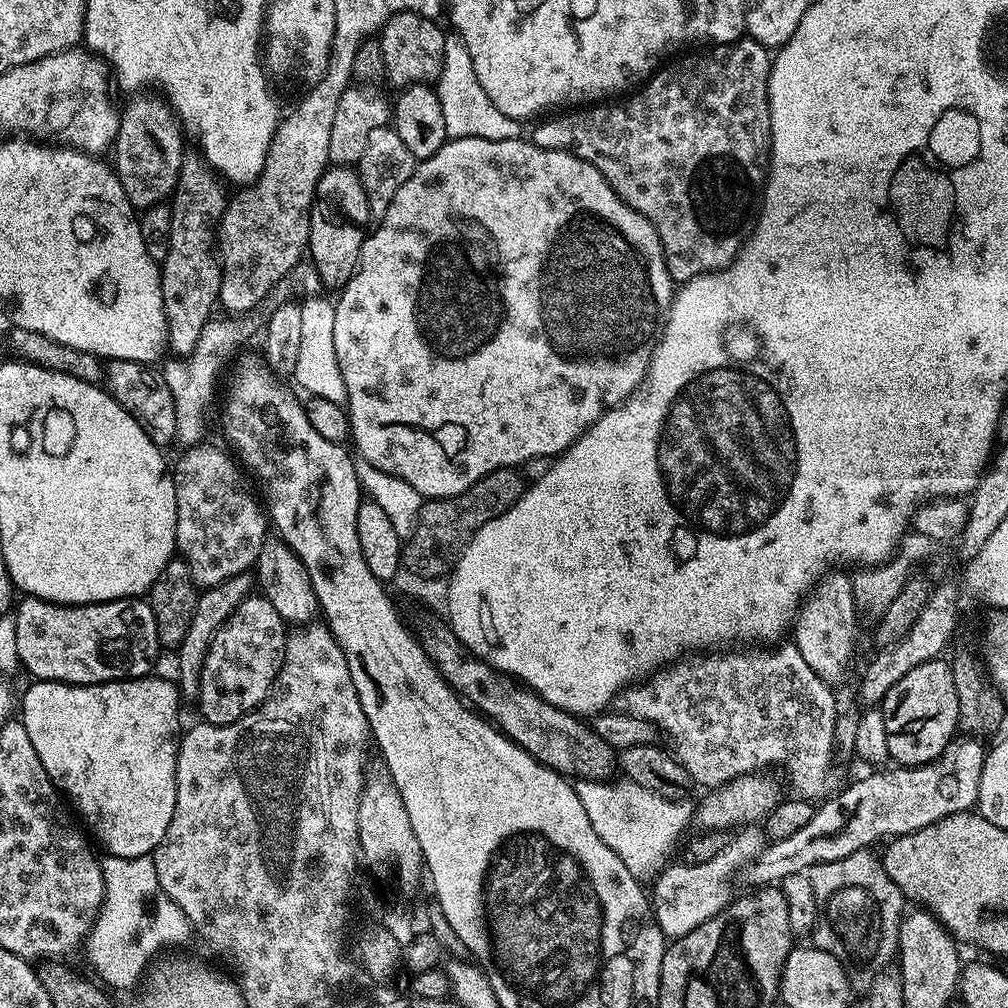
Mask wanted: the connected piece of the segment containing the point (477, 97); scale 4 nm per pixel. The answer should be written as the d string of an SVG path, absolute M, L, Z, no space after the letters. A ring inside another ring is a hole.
M455 32L444 39L443 70L435 85L439 95L439 104L445 119L446 134L449 139L458 137L486 138L487 141L510 141L519 139L523 125L506 114L502 114L477 80L473 59L469 48Z

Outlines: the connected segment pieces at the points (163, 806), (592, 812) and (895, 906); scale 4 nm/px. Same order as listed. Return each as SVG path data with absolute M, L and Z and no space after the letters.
M149 674L138 680L111 680L102 686L58 686L55 680L39 681L40 688L28 688L24 692L24 716L22 722L26 726L26 734L30 734L30 746L38 750L38 758L57 789L70 801L73 809L80 808L79 819L88 823L87 831L93 837L104 843L104 852L110 856L122 858L138 858L155 852L162 842L166 830L170 826L170 818L174 818L176 805L176 750L180 728L180 700L182 693L175 683L168 680L159 680L156 674Z
M577 779L574 787L580 795L582 810L586 810L586 818L590 818L590 826L594 826L594 834L625 862L633 862L643 852L666 851L693 819L693 805L684 800L667 800L654 790L631 782L616 783Z
M872 850L855 852L841 860L815 864L806 873L810 878L810 886L814 886L814 898L818 902L820 915L819 923L810 933L811 943L839 958L853 989L860 994L867 993L876 976L887 967L885 965L891 958L893 961L897 955L900 943L900 921L906 912L904 893L890 878L890 874L886 874L883 859L877 853L875 856L873 852Z

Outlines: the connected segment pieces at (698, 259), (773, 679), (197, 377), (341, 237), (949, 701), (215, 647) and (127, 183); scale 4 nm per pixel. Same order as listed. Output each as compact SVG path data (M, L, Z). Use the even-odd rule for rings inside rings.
M751 38L717 44L709 49L697 56L681 55L676 58L681 60L665 63L646 86L625 99L629 99L625 104L612 102L607 106L568 110L565 116L541 119L541 124L530 133L532 143L540 148L572 152L590 162L626 206L652 223L664 251L670 278L677 285L704 272L717 272L732 263L754 227L758 197L770 167L772 131L768 79L773 57L769 49Z
M781 643L777 652L768 652L772 650L728 650L725 656L716 656L720 654L704 654L699 658L686 658L681 662L675 663L673 666L660 670L651 678L645 679L643 682L637 683L635 686L629 686L622 693L623 711L630 716L638 718L646 718L656 723L659 729L669 732L672 740L676 743L674 747L674 755L677 760L682 762L682 766L686 766L686 770L690 774L690 778L697 785L701 784L704 790L716 789L735 779L738 776L748 773L755 773L757 770L765 769L766 764L772 764L775 761L782 764L788 763L792 767L792 772L805 784L808 788L816 788L820 784L820 779L828 772L829 764L833 761L832 739L834 738L834 726L836 725L836 717L838 715L838 707L836 708L836 696L830 685L822 678L818 678L818 674L814 674L814 670L810 670L810 666L806 666L806 658L802 658L802 654L796 649L795 643Z
M292 276L280 279L266 292L262 302L252 307L248 313L233 316L214 316L202 326L194 348L186 356L174 356L167 359L160 375L174 398L175 412L175 443L179 447L192 447L205 439L206 424L208 422L208 406L212 402L216 380L224 360L238 347L250 341L259 331L268 326L275 311L285 302L293 299L296 282Z
M332 166L320 176L316 187L316 198L312 202L312 213L310 214L310 234L308 235L308 246L306 249L310 264L315 275L320 275L320 280L328 288L339 290L347 284L348 279L356 272L356 266L360 262L360 251L364 245L366 227L364 223L370 220L368 210L368 199L360 185L360 173L352 166Z
M937 658L914 667L884 696L882 711L886 722L888 754L897 765L915 766L937 760L958 732L958 694L954 690L954 678L949 661Z
M263 594L247 596L214 634L200 675L200 712L210 724L232 724L268 699L284 661L286 622Z
M144 94L133 95L136 97L125 108L122 108L120 112L120 129L116 135L114 145L114 153L116 152L115 174L126 190L126 198L132 203L133 208L137 210L165 203L173 195L176 179L182 166L182 158L186 151L184 136L180 133L181 121L168 100L164 98L159 100L156 96L140 95Z

